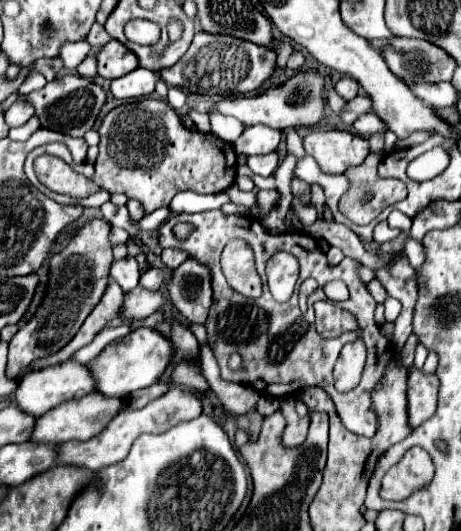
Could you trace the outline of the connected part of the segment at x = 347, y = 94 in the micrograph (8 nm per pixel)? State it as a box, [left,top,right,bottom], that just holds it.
[335,77,359,101]

